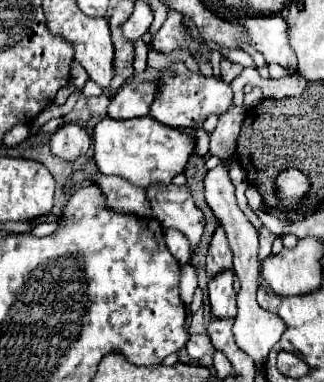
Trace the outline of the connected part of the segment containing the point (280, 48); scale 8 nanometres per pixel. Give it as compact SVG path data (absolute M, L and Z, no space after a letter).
M259 16L241 22L249 44L257 48L267 62L295 66L297 58L287 40L287 26L281 16Z

